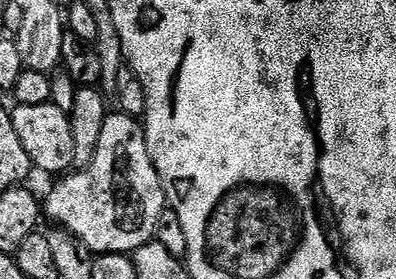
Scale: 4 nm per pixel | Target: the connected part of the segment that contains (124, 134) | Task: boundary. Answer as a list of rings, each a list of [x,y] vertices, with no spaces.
[[[122,111],[108,112],[105,127],[101,127],[101,143],[97,143],[97,155],[93,155],[93,159],[86,167],[75,172],[62,178],[63,185],[57,186],[48,195],[47,201],[45,197],[46,220],[48,217],[49,220],[55,221],[51,223],[58,228],[69,230],[95,255],[131,255],[145,243],[153,240],[155,228],[167,205],[167,197],[163,193],[163,180],[157,175],[157,167],[153,167],[153,159],[147,150],[147,130],[141,124],[140,118],[130,117]]]

